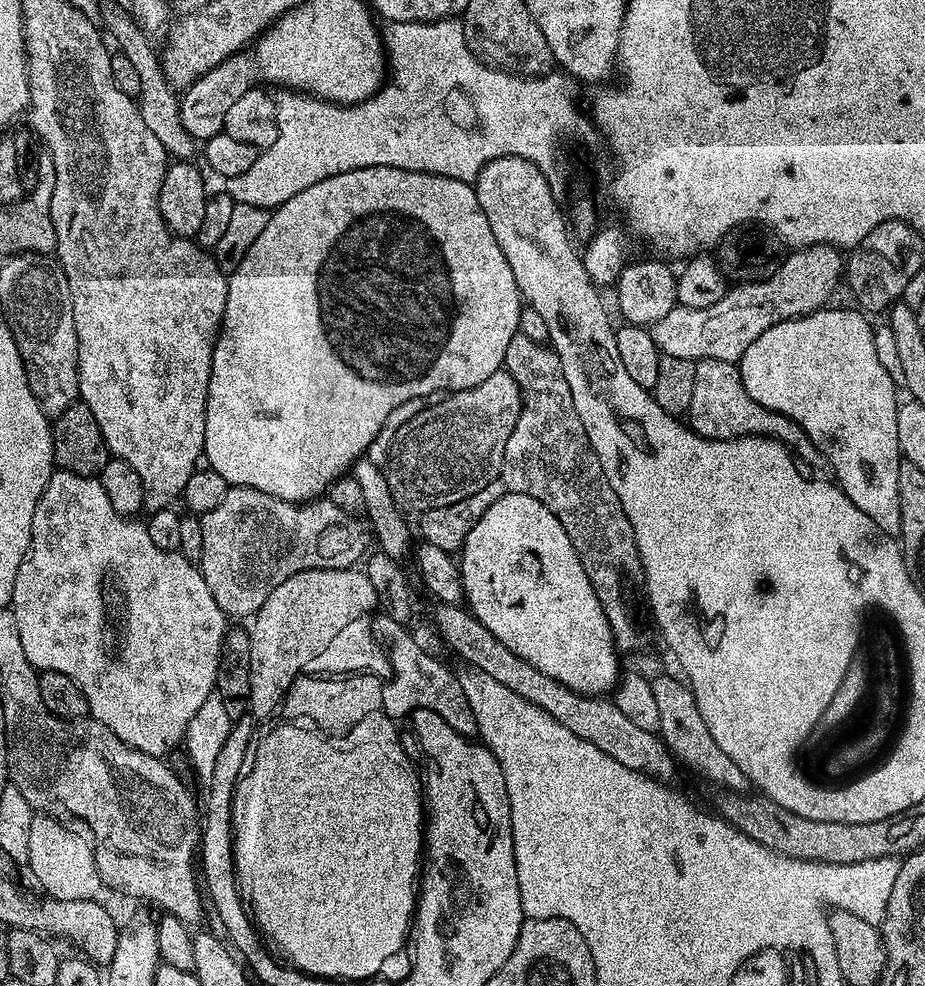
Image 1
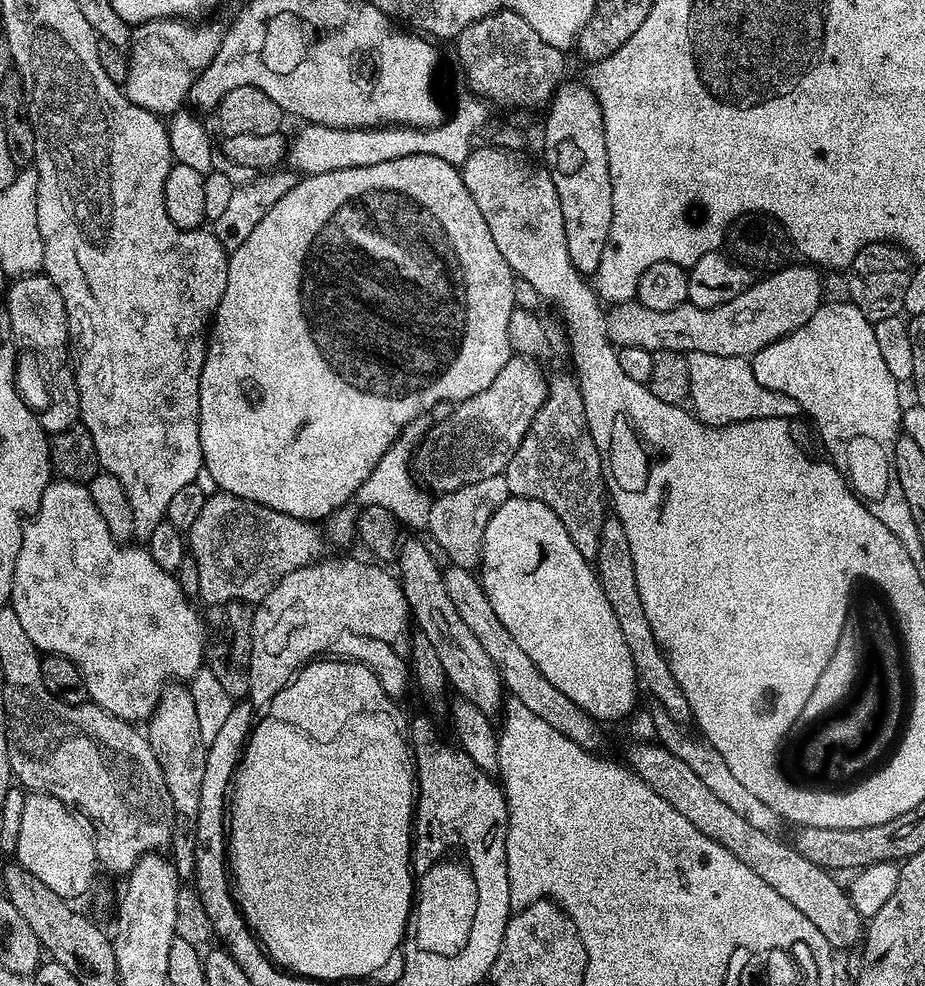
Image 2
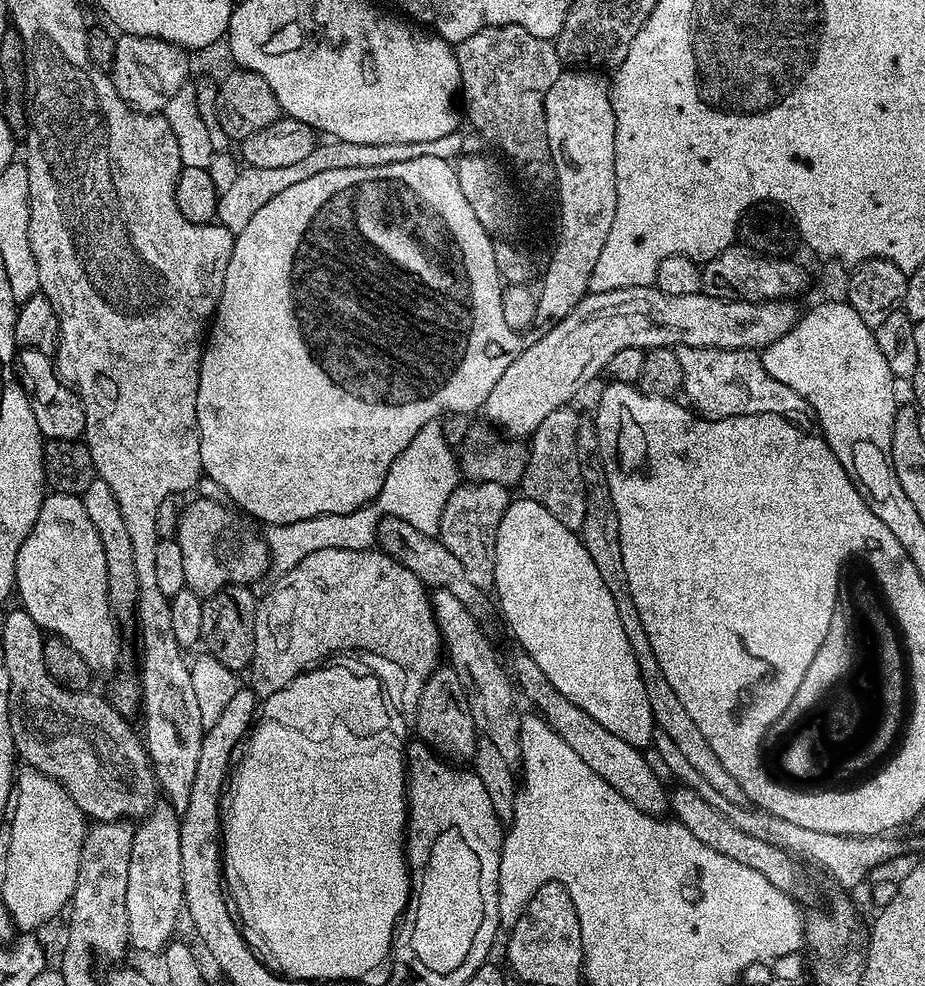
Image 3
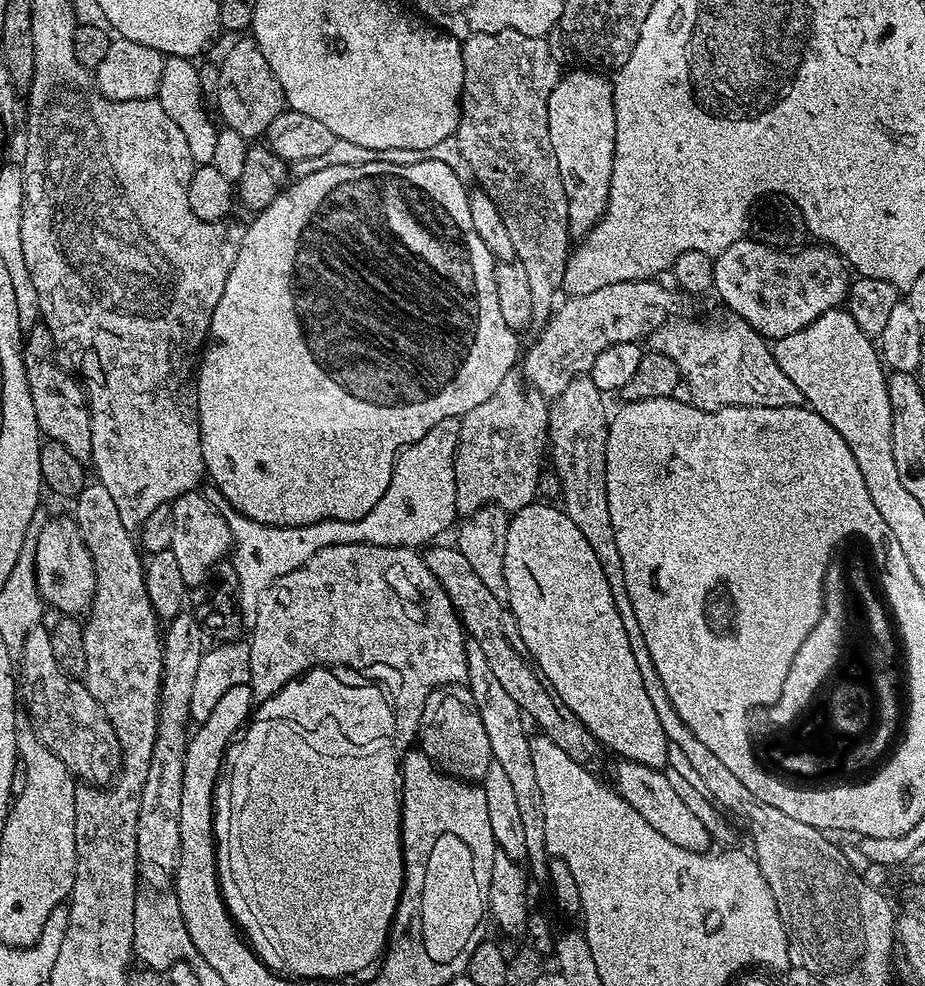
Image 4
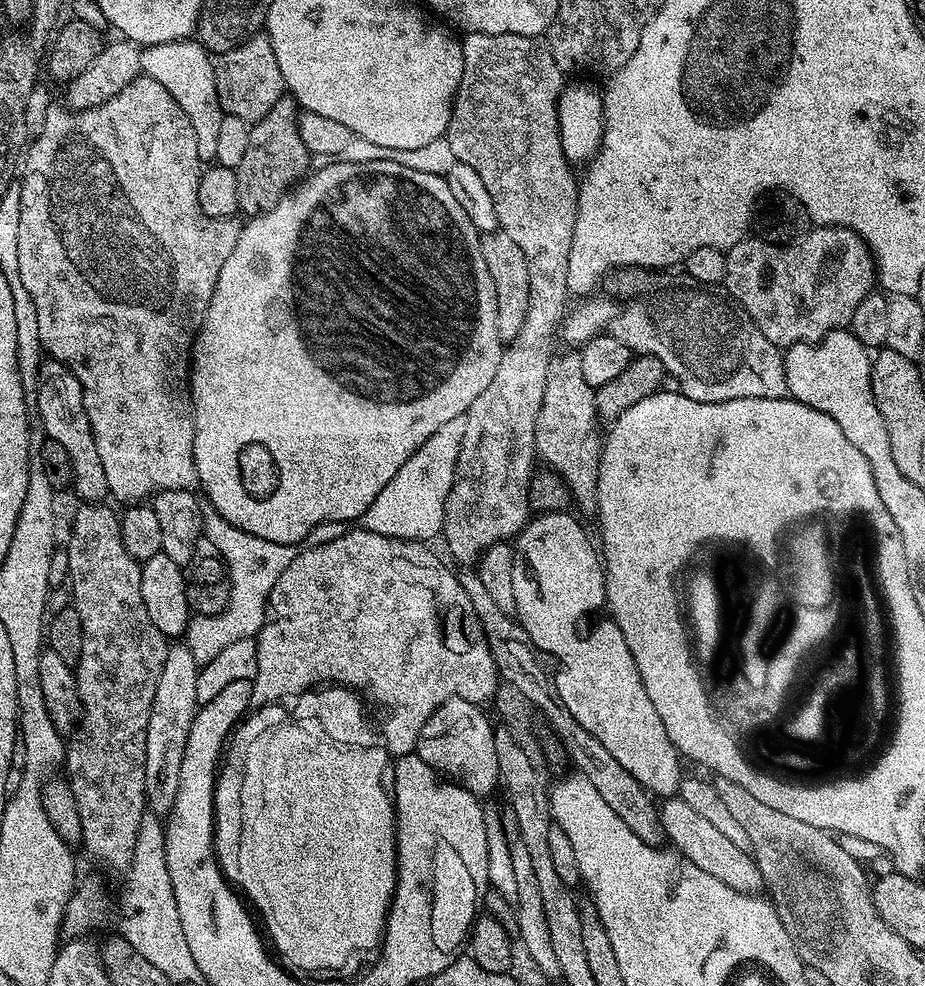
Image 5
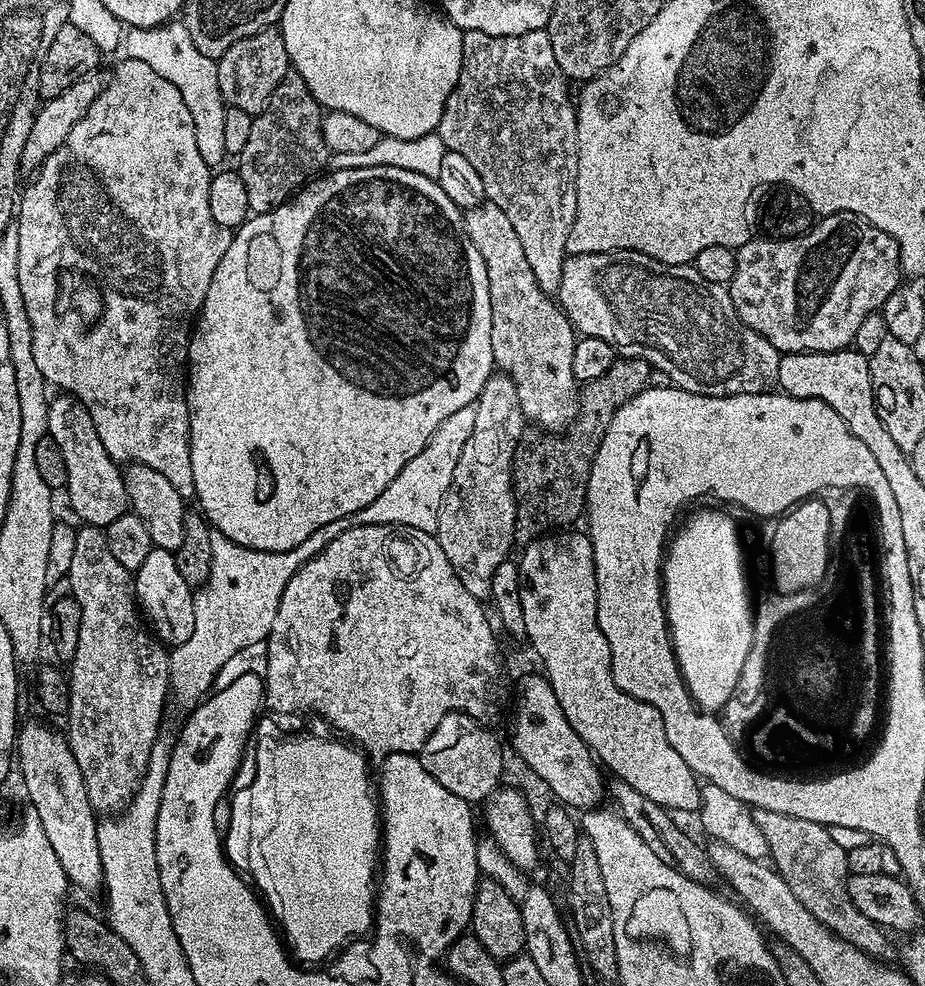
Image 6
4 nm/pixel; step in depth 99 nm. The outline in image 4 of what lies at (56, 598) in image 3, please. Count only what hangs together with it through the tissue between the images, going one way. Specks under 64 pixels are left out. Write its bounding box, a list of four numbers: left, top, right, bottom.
[36,515,96,618]

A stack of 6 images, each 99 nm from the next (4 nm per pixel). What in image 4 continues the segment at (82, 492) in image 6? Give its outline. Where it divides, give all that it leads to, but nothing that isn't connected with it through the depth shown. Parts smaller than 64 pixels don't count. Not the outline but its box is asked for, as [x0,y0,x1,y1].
[22,322,92,465]

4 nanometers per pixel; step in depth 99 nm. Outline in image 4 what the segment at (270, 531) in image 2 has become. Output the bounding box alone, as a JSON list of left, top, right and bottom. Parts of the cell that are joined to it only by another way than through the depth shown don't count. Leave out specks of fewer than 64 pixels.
[170,490,232,589]

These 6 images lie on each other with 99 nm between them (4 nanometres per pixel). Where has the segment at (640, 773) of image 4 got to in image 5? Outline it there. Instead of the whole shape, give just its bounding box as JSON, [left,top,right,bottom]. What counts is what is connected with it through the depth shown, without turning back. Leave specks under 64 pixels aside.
[658,798,764,894]

